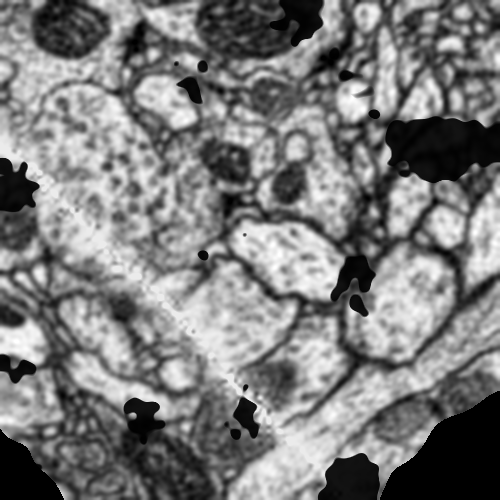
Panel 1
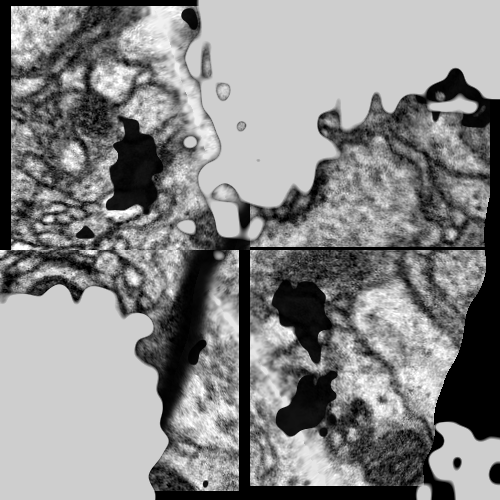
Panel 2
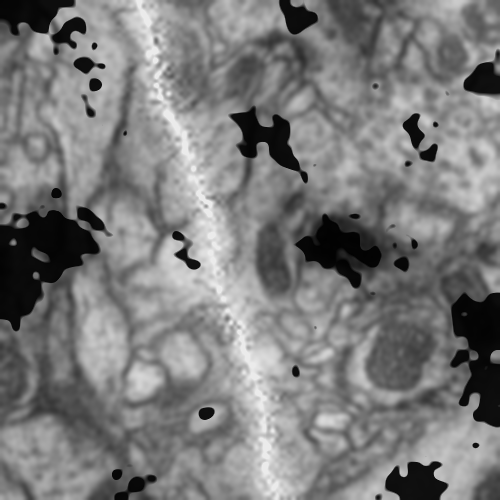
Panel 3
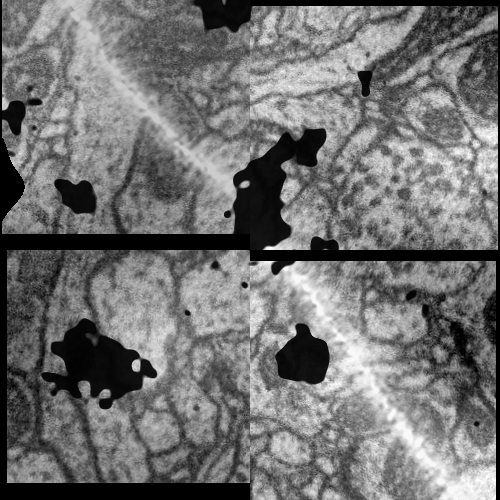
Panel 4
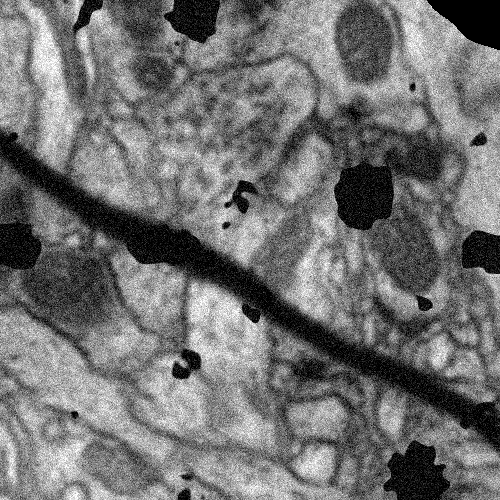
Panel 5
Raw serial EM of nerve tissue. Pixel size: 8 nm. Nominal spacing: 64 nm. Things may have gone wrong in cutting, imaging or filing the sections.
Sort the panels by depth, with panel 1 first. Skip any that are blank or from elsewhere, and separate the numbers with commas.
1, 4, 5, 3, 2

